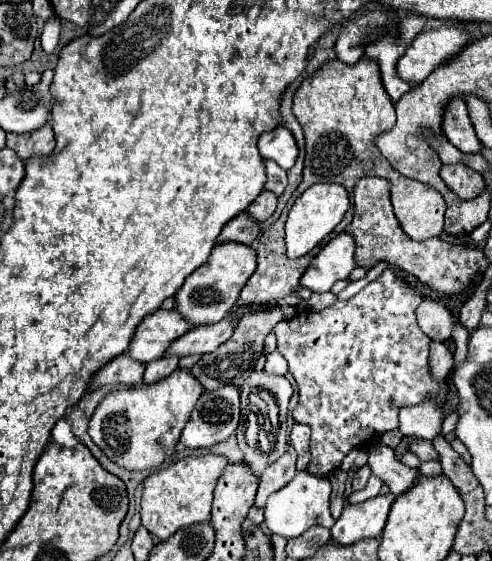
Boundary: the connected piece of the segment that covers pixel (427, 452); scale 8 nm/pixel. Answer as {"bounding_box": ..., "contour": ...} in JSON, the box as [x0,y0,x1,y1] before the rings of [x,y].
{"bounding_box":[409,440,439,462],"contour":[[[419,440],[419,442],[413,442],[413,444],[409,446],[409,450],[411,450],[413,454],[417,454],[423,462],[425,462],[425,460],[439,460],[439,454],[437,454],[435,446],[433,446],[429,440]]]}

